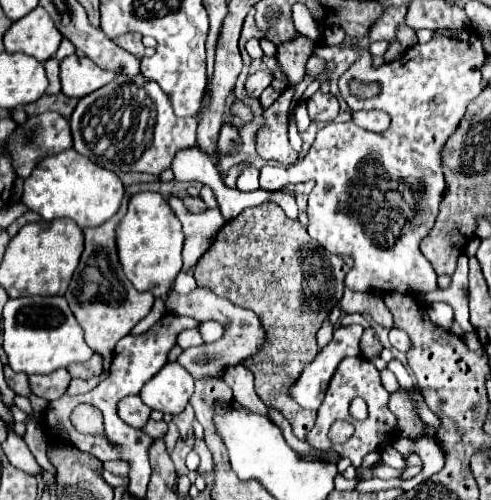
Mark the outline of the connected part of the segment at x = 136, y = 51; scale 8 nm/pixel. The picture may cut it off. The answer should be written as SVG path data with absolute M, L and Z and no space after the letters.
M126 33L126 35L120 35L120 37L116 37L114 43L120 45L122 49L130 51L132 55L140 57L140 59L144 57L144 45L142 45L142 35L140 35L140 33Z

